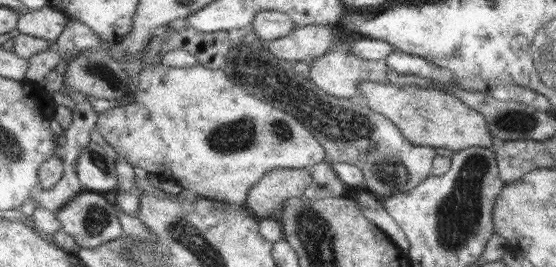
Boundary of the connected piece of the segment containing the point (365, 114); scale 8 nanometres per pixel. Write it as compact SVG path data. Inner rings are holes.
M251 27L230 34L232 46L223 69L227 78L246 94L301 121L324 147L326 162L346 162L360 168L365 179L362 186L379 201L400 191L410 192L431 175L437 155L434 147L412 144L390 119L371 110L362 97L335 98L325 94L312 81L298 74L289 61L274 57L269 50L270 41L261 39Z

